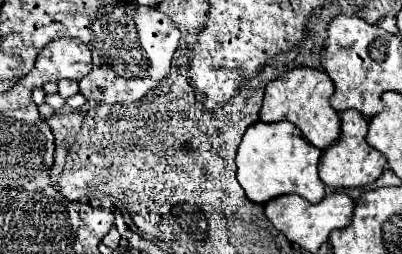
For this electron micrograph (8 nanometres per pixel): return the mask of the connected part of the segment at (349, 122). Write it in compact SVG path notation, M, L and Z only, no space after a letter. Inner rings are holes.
M348 109L342 113L342 135L322 153L320 159L320 179L328 187L364 187L374 183L382 175L386 167L386 157L366 143L366 131L368 119L364 115L360 115L356 109Z

